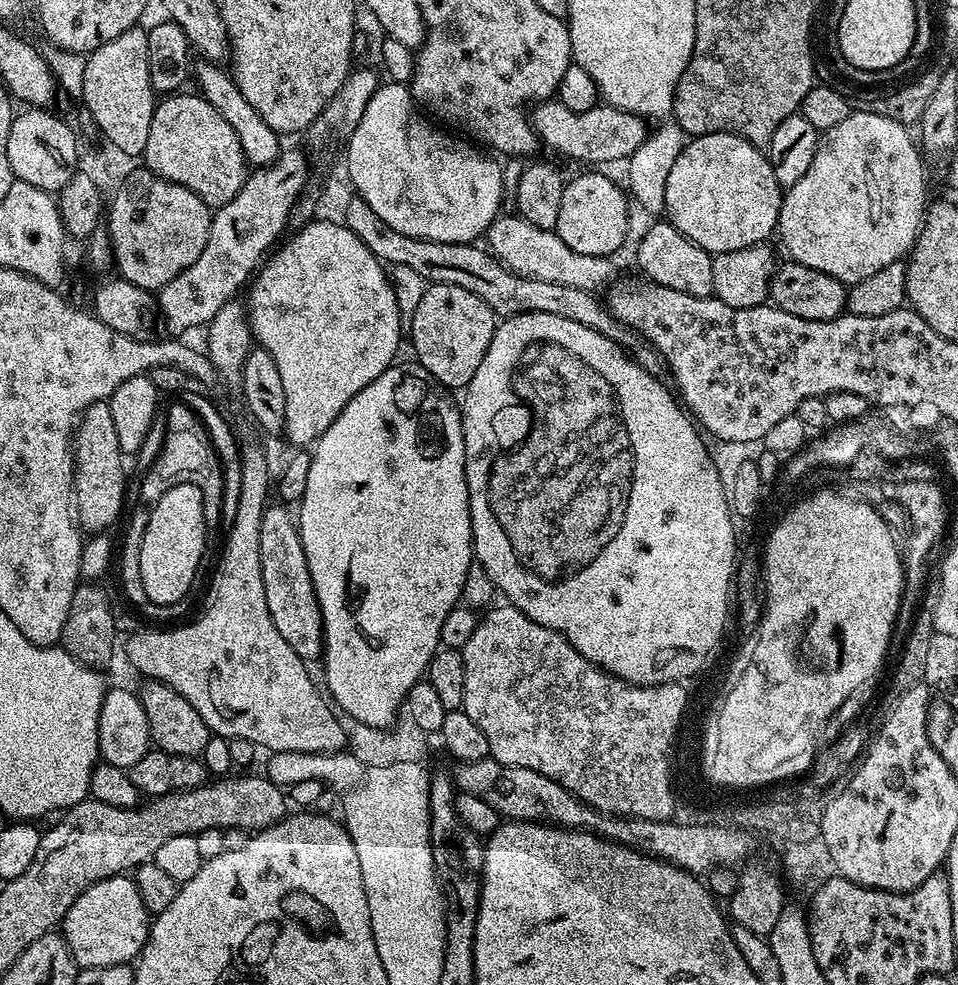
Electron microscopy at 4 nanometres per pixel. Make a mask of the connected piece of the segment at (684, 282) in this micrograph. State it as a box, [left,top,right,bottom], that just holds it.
[636,222,714,296]

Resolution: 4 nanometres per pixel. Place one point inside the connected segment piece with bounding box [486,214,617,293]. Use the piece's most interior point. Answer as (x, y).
(528, 250)

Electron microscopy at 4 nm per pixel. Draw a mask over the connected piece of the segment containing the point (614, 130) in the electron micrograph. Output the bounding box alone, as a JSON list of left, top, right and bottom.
[530,99,650,166]

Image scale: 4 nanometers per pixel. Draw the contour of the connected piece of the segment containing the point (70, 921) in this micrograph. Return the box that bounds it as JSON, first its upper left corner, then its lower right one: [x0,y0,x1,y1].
[62,875,150,969]

